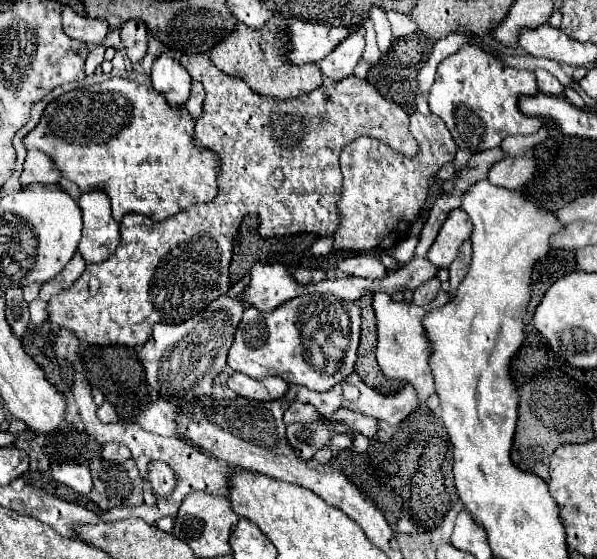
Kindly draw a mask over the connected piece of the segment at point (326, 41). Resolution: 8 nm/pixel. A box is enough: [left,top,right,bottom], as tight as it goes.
[284,20,348,66]

